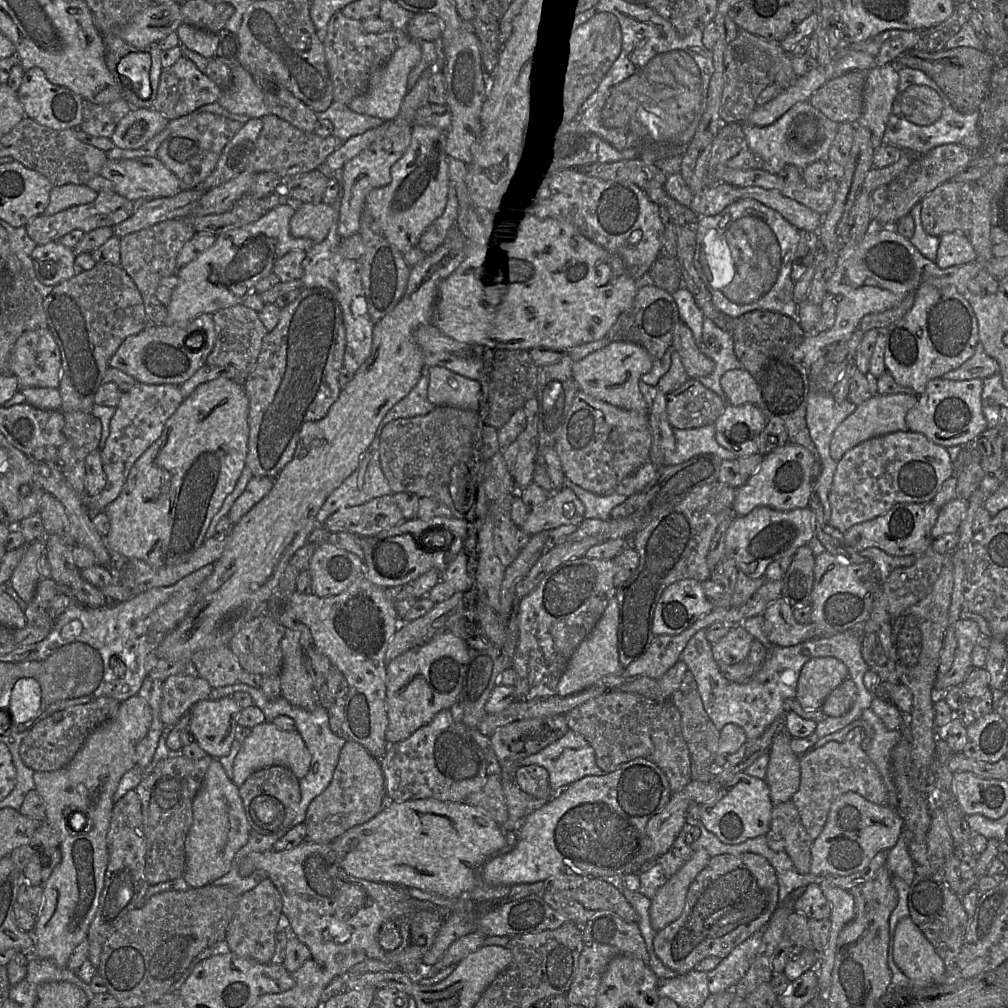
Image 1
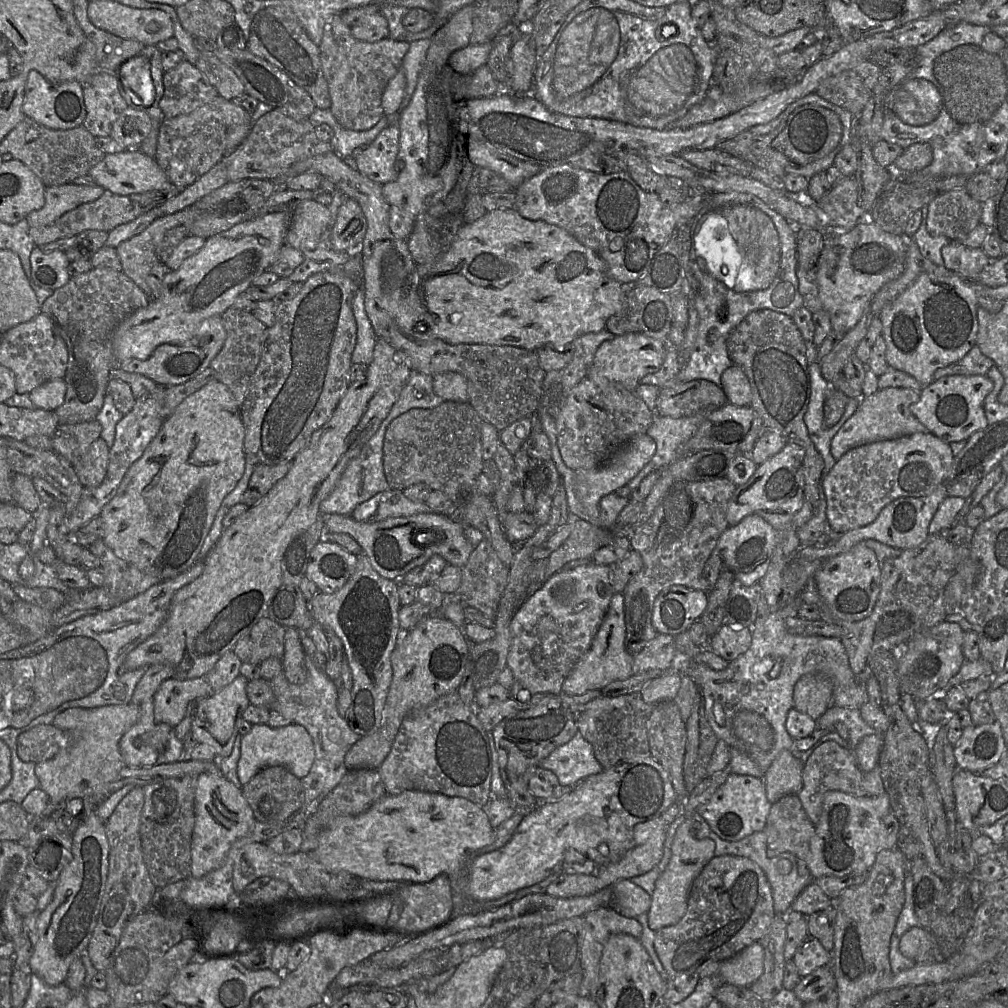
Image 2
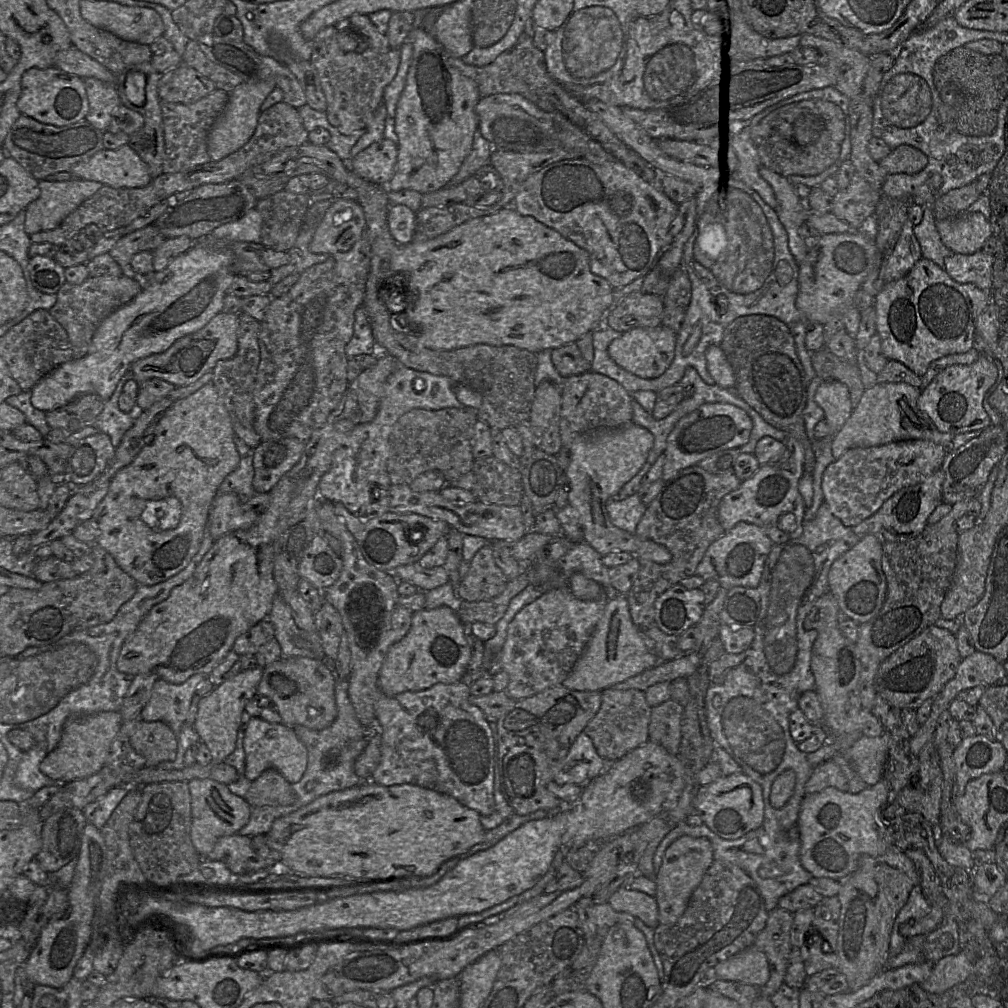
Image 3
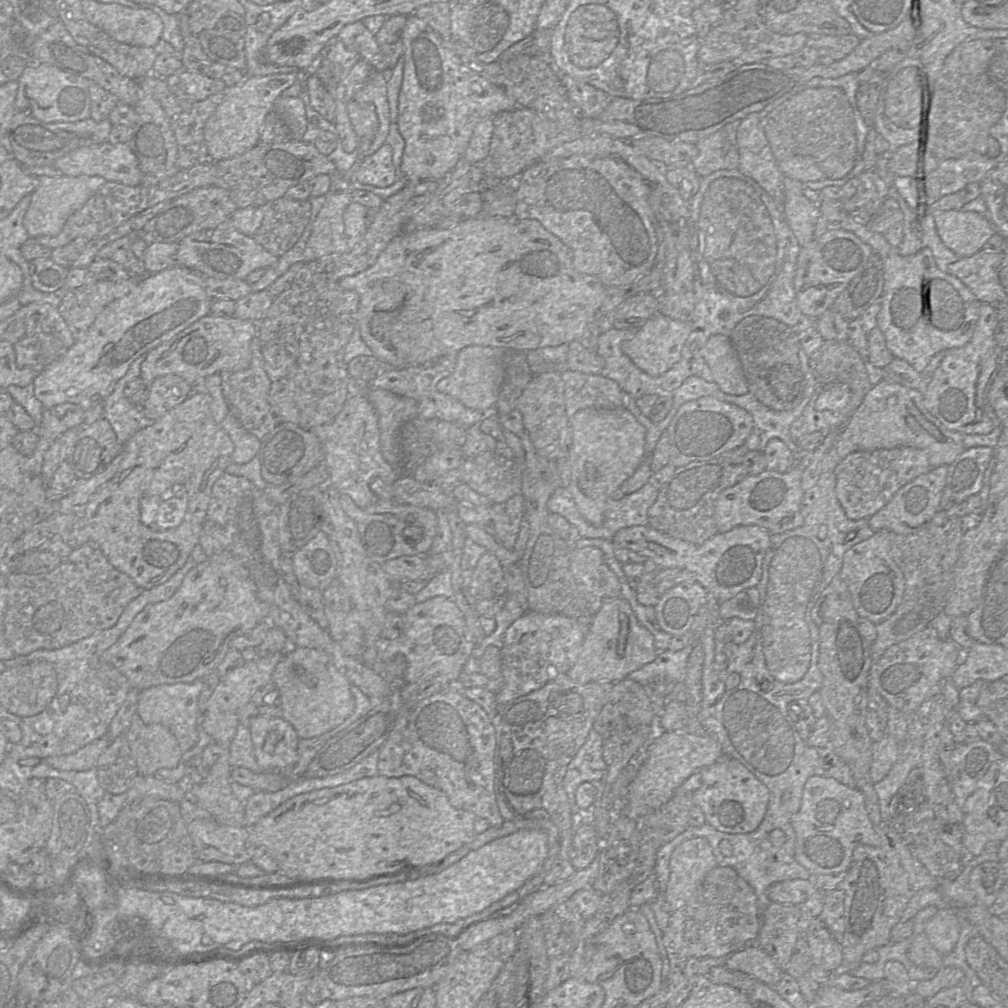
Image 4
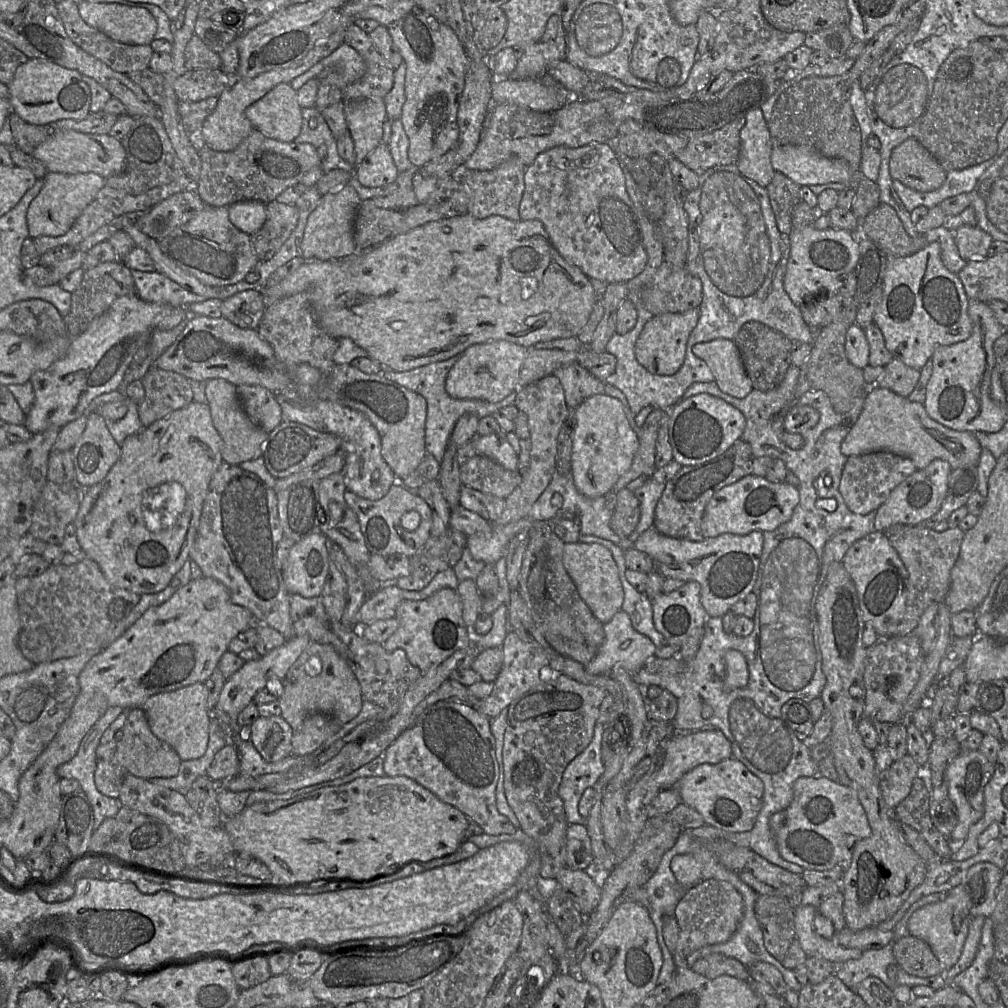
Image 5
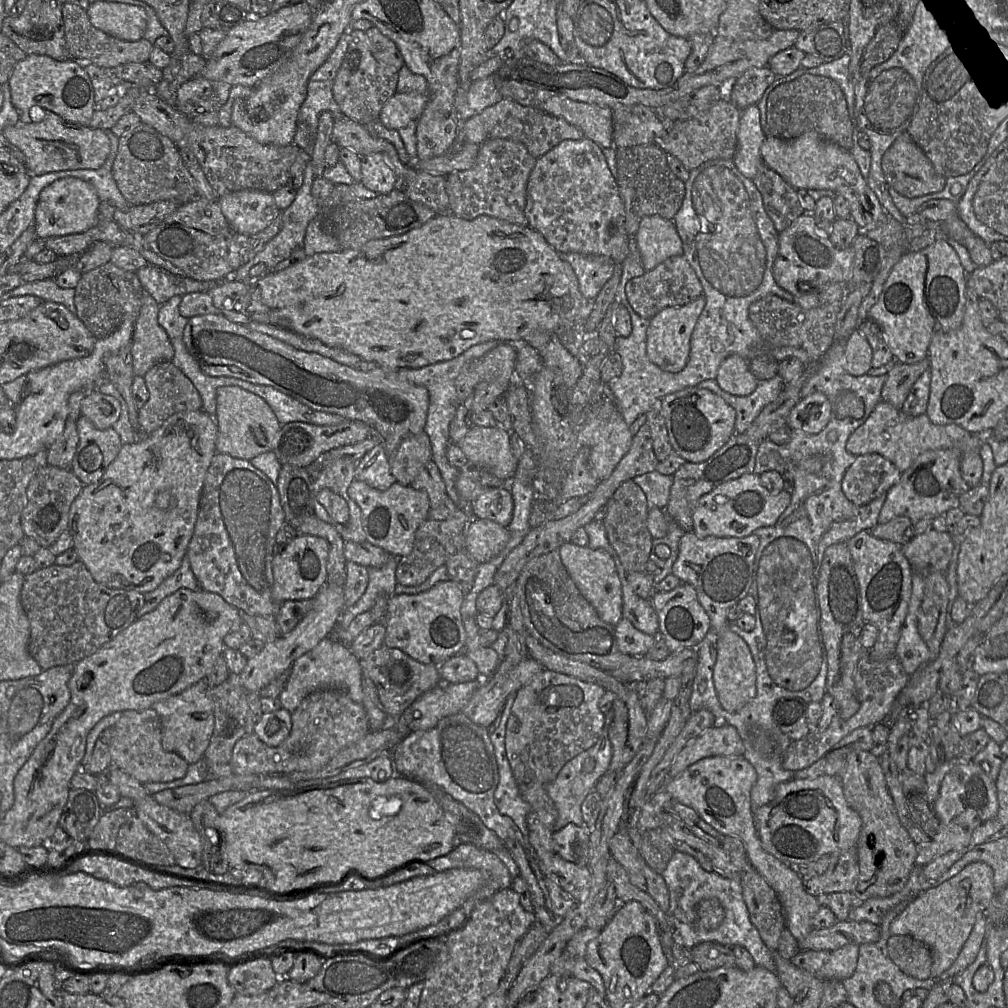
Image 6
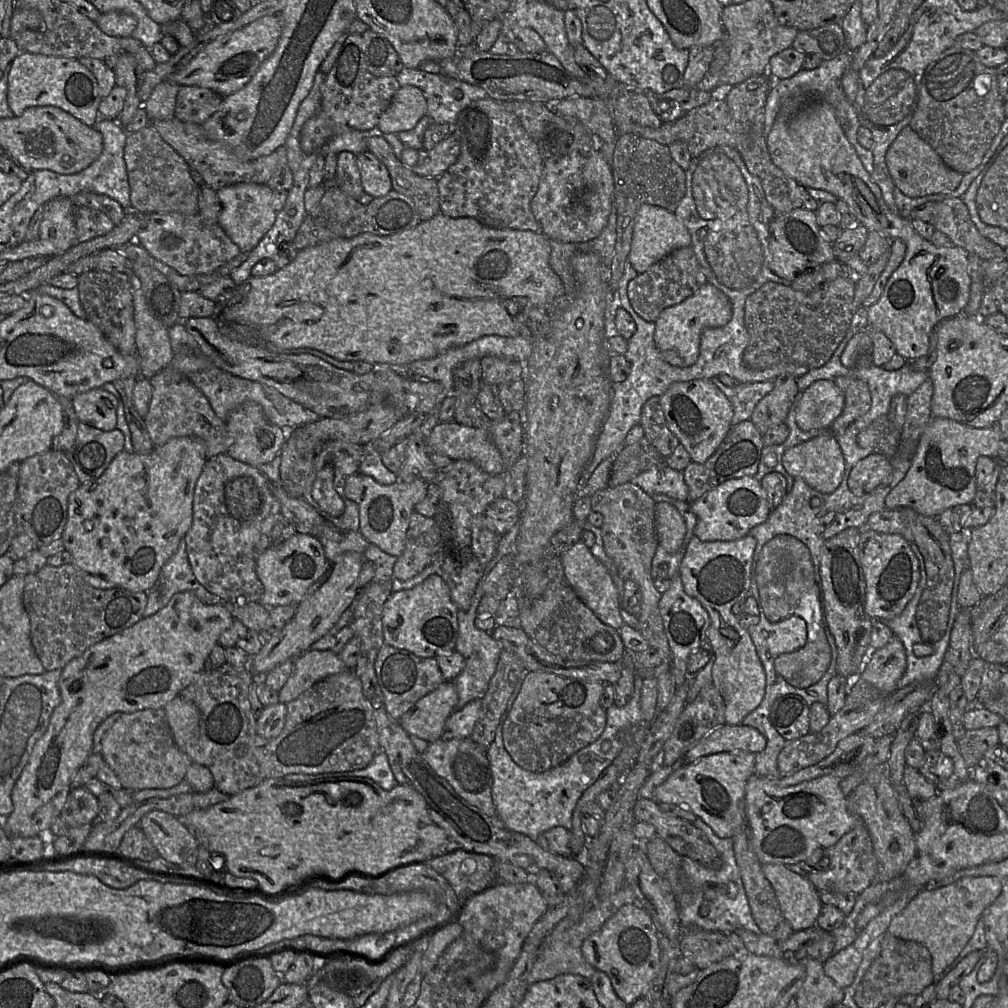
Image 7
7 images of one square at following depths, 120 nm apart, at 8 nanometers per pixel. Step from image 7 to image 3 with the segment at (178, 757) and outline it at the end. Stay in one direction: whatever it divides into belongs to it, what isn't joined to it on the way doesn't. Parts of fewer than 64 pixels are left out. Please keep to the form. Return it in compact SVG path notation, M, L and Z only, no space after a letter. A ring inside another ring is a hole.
M139 721L130 737L131 747L145 759L146 766L149 767L173 761L176 758L177 744L175 733L161 721Z

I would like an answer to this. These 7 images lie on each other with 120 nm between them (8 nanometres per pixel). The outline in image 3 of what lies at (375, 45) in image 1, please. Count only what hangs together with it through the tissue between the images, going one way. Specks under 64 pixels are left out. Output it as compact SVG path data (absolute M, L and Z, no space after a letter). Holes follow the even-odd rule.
M328 26L313 39L311 62L318 71L326 97L329 123L343 135L366 128L369 119L383 101L385 87L394 79L400 64L400 48L379 53L369 47L361 52L344 52L337 41L339 29Z

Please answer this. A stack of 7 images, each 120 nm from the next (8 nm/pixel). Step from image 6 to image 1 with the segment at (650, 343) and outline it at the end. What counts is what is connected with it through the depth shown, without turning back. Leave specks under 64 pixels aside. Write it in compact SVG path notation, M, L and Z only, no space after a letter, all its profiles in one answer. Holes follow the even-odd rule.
M614 341L573 362L572 373L579 390L584 393L613 406L648 415L650 408L639 390L639 381L643 374L651 370L653 363L643 347L631 342Z

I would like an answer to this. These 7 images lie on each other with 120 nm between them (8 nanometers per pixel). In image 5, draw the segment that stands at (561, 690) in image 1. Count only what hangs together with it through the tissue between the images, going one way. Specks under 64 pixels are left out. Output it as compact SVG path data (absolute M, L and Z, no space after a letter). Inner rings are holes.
M622 609L603 624L605 639L585 670L593 675L609 675L613 667L635 673L654 657L656 646L638 632Z

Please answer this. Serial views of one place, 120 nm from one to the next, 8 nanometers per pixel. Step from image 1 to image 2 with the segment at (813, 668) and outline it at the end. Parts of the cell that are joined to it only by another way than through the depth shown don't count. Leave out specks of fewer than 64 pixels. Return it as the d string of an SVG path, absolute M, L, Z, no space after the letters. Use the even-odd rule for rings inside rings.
M823 674L801 676L794 686L794 708L817 721L832 705L833 680Z

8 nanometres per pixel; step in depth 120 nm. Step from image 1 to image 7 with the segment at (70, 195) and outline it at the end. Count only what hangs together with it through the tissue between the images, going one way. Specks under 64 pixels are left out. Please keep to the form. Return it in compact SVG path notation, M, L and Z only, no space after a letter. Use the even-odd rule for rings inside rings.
M58 197L44 205L38 239L50 243L55 255L64 253L77 243L75 209L70 197Z

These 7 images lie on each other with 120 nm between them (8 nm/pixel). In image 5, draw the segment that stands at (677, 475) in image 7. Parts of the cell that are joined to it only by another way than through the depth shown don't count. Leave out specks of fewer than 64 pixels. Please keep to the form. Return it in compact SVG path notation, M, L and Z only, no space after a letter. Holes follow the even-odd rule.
M648 478L641 487L634 491L640 504L640 518L637 526L628 538L632 540L633 544L643 531L653 526L655 507L664 488L664 483Z

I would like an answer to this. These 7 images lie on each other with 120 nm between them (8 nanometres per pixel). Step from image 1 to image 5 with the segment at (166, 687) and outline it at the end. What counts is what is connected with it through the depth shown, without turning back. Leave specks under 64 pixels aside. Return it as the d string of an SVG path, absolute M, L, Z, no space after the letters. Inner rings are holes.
M194 683L177 690L150 696L141 706L152 733L168 744L181 761L202 757L208 747L210 715L208 691L204 683Z

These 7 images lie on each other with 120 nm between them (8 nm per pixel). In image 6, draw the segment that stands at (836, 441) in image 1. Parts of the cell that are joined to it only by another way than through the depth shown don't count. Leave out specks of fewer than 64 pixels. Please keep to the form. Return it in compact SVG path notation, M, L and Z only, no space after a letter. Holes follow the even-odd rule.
M881 400L866 421L849 437L846 450L855 456L880 454L891 461L898 470L907 470L917 457L934 449L955 448L961 451L960 471L969 487L980 484L983 473L983 461L980 455L981 442L977 435L970 433L956 424L934 424L927 414L916 417L907 416L902 410Z

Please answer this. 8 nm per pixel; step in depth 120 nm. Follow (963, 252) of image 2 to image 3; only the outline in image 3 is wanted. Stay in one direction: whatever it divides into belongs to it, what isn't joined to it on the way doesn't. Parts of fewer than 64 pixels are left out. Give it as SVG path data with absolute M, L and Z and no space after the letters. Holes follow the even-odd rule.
M980 250L974 254L953 253L945 259L945 271L958 283L974 284L992 296L994 256Z

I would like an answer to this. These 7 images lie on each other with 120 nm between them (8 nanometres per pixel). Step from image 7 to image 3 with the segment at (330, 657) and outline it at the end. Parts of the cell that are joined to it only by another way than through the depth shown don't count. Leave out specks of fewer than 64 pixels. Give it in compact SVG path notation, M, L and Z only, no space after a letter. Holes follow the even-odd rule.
M280 657L263 669L257 695L277 708L282 723L288 727L302 725L319 731L329 727L337 716L335 680L318 658Z

